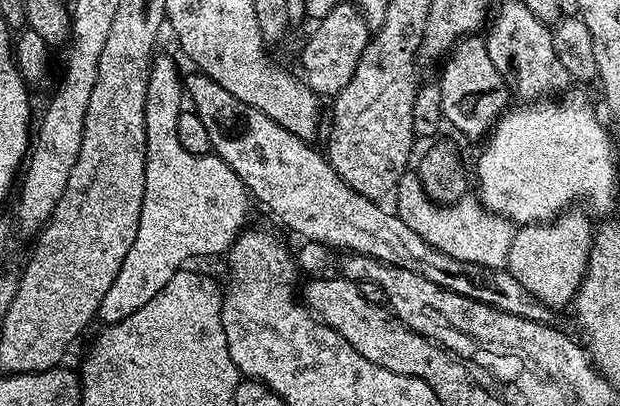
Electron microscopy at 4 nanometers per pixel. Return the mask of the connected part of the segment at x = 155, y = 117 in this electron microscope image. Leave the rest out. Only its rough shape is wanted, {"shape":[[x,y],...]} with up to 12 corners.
{"shape":[[152,60],[136,239],[104,326],[194,257],[226,254],[253,198],[177,139],[185,81]]}

